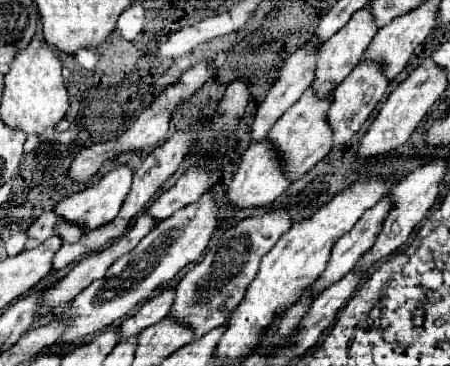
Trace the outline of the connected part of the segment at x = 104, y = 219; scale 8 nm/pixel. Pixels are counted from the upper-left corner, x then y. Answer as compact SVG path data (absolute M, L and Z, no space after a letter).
M123 165L123 167L107 173L99 183L89 185L89 187L85 187L83 191L73 193L71 197L63 199L63 201L55 207L55 215L59 215L59 217L67 219L69 223L81 227L83 233L95 231L95 229L99 229L101 225L111 223L111 221L117 217L117 213L119 213L119 209L121 209L121 203L123 203L123 199L127 197L127 191L131 189L131 179L133 179L133 171L131 171L127 165Z

